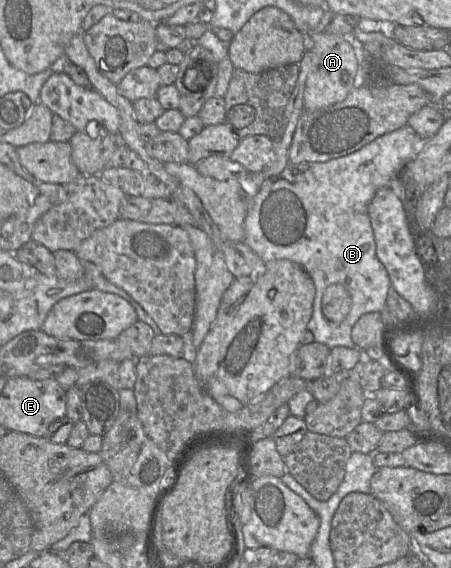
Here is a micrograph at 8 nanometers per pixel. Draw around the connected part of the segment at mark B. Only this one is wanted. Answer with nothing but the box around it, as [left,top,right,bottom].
[243,125,425,349]

